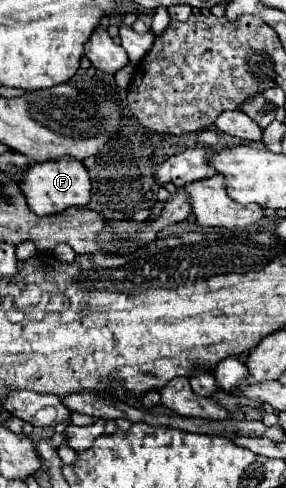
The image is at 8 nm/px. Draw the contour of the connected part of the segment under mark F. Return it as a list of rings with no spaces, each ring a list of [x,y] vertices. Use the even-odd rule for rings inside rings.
[[[73,158],[35,162],[27,166],[23,170],[23,178],[19,186],[27,198],[29,208],[39,216],[55,214],[69,206],[85,206],[89,202],[89,192],[91,192],[91,180],[89,180],[87,168],[83,166],[83,162]]]

